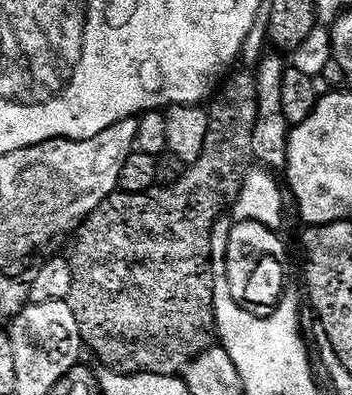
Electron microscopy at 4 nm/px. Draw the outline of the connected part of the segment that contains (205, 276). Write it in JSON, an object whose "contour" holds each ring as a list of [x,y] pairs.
{"contour":[[[236,70],[215,92],[209,103],[207,120],[209,129],[205,133],[205,149],[196,163],[190,164],[187,171],[176,183],[168,187],[156,185],[150,191],[141,193],[116,193],[111,195],[93,213],[83,220],[78,228],[75,239],[75,252],[69,255],[71,272],[73,273],[73,289],[69,296],[69,302],[73,309],[73,317],[77,317],[79,332],[83,338],[83,346],[88,352],[92,351],[103,362],[104,368],[128,375],[170,375],[178,376],[201,353],[208,351],[217,339],[215,326],[215,276],[211,272],[211,234],[220,222],[219,214],[223,211],[223,202],[233,201],[238,197],[243,184],[243,178],[247,176],[253,160],[253,125],[257,119],[257,89],[255,88],[255,76],[250,70]]]}

